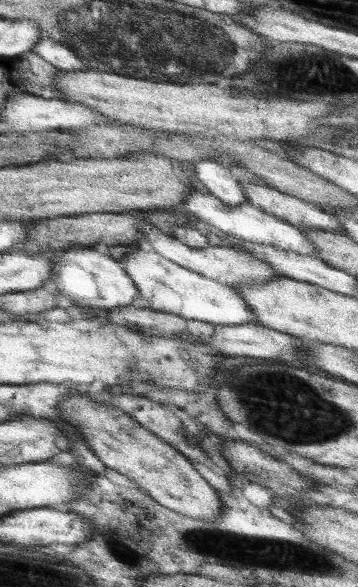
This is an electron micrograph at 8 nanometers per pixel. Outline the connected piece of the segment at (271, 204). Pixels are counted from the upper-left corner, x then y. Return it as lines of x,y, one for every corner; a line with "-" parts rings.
243,185
244,194
254,206
263,209
277,218
292,222
303,229
326,229
342,233
340,220
318,205
280,193
280,190
262,185

